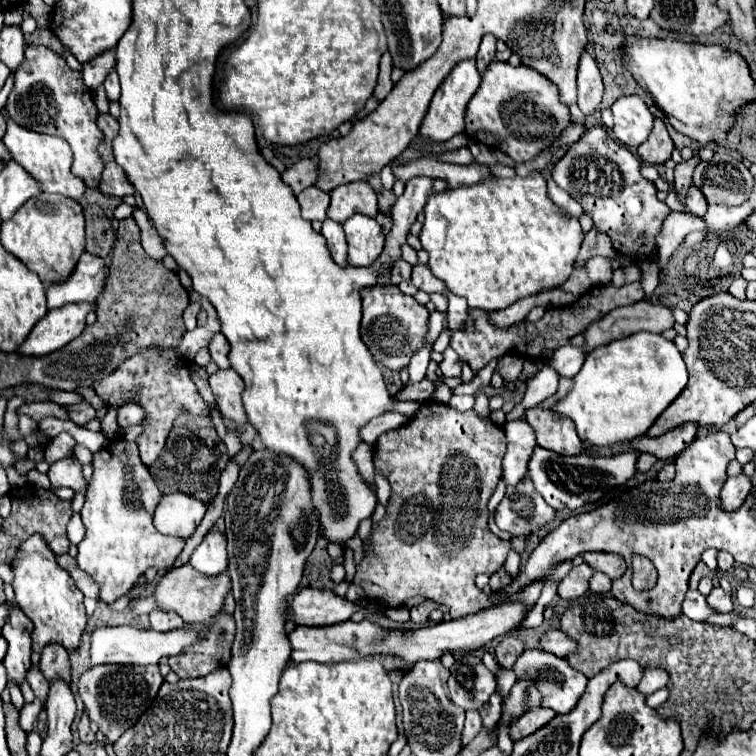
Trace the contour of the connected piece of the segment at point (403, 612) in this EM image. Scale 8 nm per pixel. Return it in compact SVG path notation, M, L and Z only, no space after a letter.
M396 607L396 609L386 609L386 615L396 621L396 623L408 623L410 620L409 610L406 607Z

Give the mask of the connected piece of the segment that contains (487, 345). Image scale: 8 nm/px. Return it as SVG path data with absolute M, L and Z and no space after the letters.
M630 283L630 285L624 285L620 289L616 289L614 285L592 287L590 293L578 297L572 305L566 305L566 307L548 307L546 313L544 313L544 317L540 321L536 321L536 323L522 321L522 323L510 325L506 329L494 327L492 321L490 321L490 313L488 311L468 309L468 319L466 319L464 327L458 329L458 331L450 329L450 347L464 361L470 363L470 367L472 367L474 373L478 369L482 369L494 357L500 357L500 355L504 355L508 351L522 353L524 357L548 359L554 349L566 345L570 337L578 335L578 333L584 333L586 327L592 321L596 321L596 319L604 317L606 313L610 313L610 309L616 309L616 307L622 307L622 305L632 305L632 303L642 301L642 299L644 299L644 291L642 291L640 283Z

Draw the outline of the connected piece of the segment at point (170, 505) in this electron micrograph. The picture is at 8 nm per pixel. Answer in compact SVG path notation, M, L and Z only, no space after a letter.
M168 493L162 497L154 513L154 525L166 535L188 539L206 513L206 505L186 493Z

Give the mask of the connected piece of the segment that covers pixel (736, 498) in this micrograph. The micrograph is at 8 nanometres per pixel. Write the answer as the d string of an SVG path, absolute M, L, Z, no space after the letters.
M740 471L734 477L728 477L720 495L724 511L734 511L736 507L740 507L740 503L746 499L750 491L752 491L752 479L744 471Z

